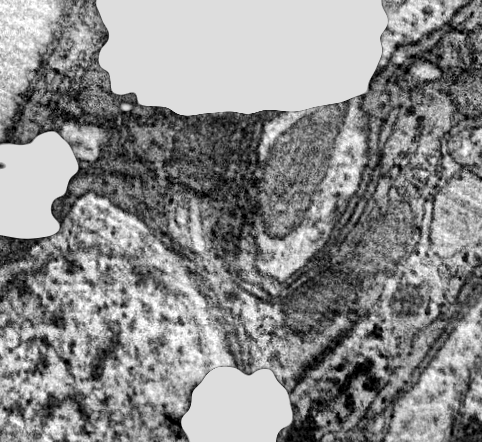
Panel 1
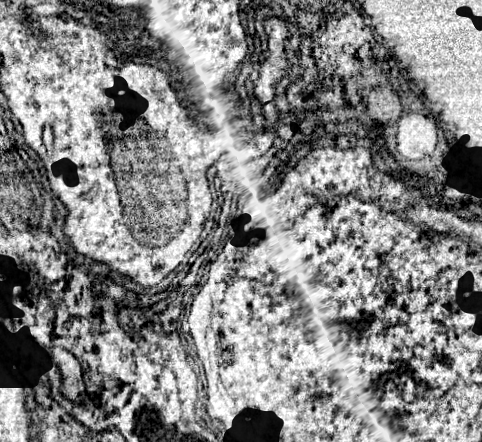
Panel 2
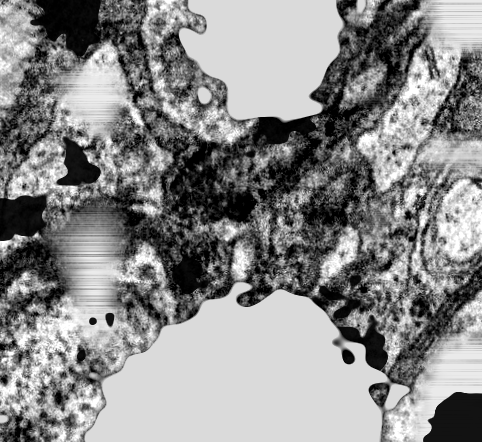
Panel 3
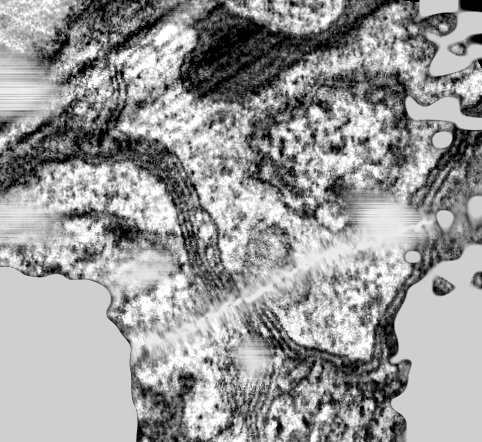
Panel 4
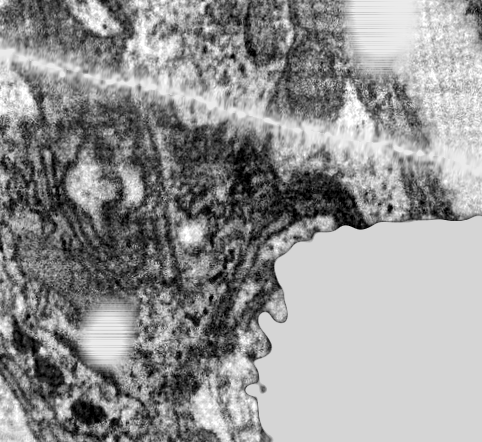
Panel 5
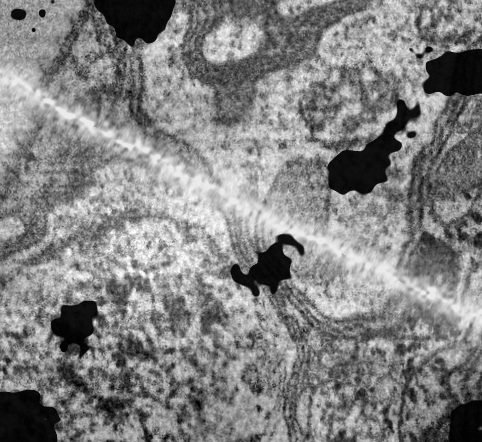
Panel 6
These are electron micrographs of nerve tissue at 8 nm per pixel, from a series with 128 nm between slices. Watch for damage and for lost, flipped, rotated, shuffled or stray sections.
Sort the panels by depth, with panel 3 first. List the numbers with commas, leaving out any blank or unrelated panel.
3, 5, 1, 2, 6, 4

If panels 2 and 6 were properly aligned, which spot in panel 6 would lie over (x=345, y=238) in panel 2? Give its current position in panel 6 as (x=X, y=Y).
(x=137, y=261)

